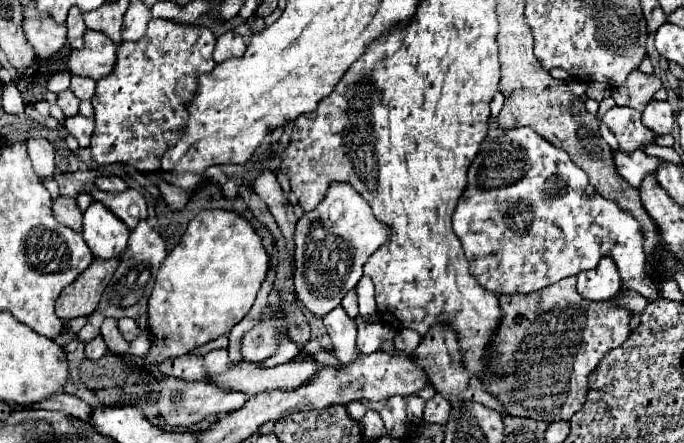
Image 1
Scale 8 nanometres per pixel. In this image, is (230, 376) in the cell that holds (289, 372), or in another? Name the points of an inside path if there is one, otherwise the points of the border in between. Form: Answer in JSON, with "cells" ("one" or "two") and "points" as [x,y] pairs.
{"cells":"one","points":[[261,379]]}

